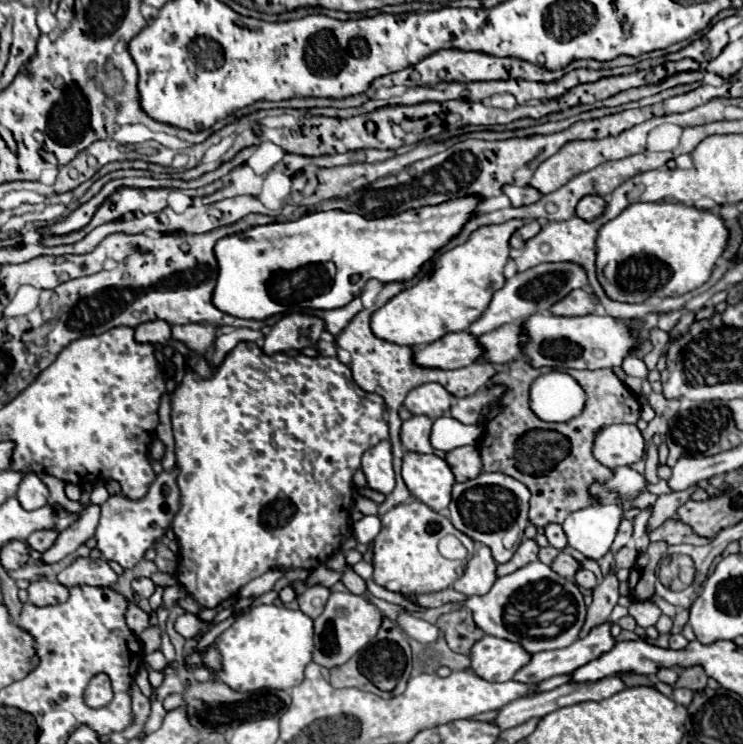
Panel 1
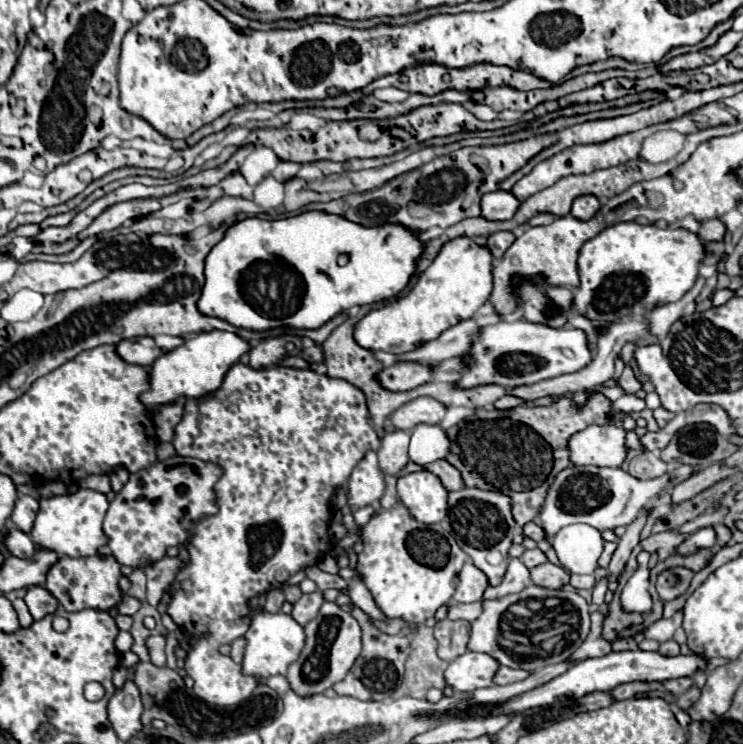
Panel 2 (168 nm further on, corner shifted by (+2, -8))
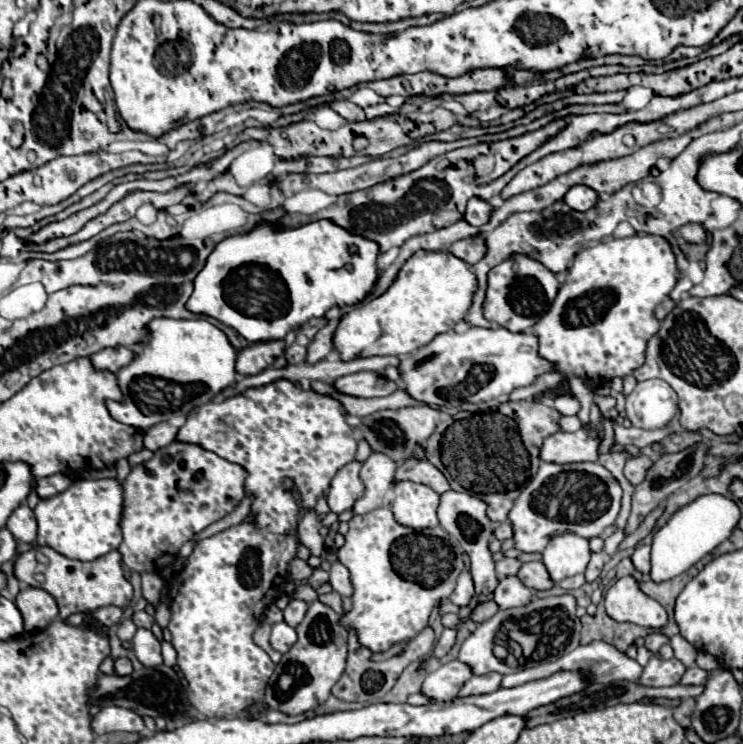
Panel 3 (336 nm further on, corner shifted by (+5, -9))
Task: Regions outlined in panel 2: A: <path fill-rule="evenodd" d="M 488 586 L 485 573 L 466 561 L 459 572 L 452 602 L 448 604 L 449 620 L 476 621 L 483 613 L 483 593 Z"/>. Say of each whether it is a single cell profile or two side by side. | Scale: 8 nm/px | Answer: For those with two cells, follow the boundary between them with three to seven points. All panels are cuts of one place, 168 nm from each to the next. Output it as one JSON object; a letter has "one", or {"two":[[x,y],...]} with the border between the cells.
{"A":{"two":[[481,601],[466,602],[452,602]]}}

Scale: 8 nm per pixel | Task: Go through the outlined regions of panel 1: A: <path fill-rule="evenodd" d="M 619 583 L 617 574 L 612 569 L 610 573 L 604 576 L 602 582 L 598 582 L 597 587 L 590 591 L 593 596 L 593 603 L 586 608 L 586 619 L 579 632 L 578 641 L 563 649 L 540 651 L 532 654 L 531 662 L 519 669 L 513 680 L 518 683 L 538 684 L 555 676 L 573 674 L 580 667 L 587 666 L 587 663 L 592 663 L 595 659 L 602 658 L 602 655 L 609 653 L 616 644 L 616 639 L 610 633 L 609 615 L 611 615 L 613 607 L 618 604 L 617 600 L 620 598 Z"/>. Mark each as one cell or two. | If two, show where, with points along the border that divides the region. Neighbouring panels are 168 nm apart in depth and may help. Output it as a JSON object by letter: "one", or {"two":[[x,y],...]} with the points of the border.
{"A":{"two":[[608,621],[595,626],[585,636],[578,638]]}}

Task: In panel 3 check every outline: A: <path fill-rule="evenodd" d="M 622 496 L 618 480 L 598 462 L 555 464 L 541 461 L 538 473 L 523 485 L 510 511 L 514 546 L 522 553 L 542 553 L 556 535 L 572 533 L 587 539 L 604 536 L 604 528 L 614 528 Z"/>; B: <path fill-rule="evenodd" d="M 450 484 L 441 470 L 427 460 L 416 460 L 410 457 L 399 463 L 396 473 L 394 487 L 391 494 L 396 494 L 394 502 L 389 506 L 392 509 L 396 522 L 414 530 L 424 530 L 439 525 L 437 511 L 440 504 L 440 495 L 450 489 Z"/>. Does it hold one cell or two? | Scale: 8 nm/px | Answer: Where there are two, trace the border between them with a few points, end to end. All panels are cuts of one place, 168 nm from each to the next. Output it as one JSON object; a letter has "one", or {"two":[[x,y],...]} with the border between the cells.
{"A":"one","B":{"two":[[395,482],[397,480],[410,479],[424,483],[429,485],[439,495]]}}

